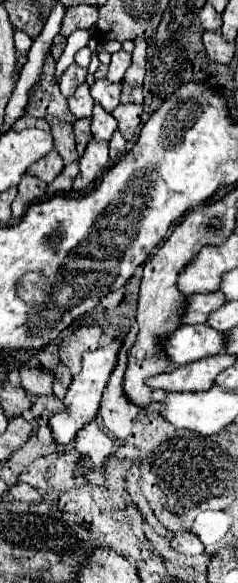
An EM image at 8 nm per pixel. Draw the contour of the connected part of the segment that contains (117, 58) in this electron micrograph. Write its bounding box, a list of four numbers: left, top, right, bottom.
[107,50,131,82]

